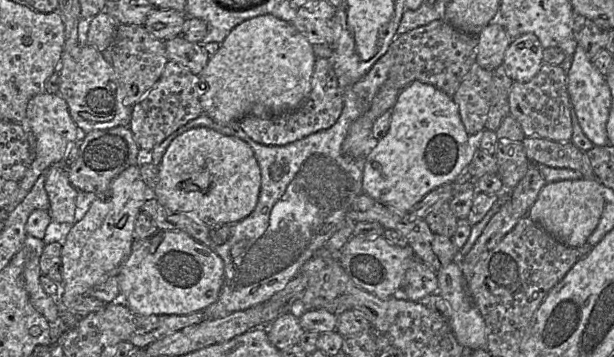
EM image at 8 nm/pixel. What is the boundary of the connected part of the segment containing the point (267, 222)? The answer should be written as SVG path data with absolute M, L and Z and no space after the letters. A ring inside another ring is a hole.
M393 43L367 74L343 90L343 109L336 123L326 130L312 133L286 145L264 145L252 140L241 128L239 121L218 123L206 114L201 114L180 127L151 151L152 163L159 167L170 143L179 135L196 127L208 127L222 134L235 136L249 144L255 153L261 171L261 187L254 210L244 219L230 225L228 240L213 248L224 263L224 281L216 302L203 310L207 319L217 319L233 312L245 310L269 300L293 279L301 267L313 255L325 247L328 240L346 225L346 214L357 197L363 194L363 169L365 159L354 159L342 153L342 143L351 124L367 111L380 87L388 79L394 62Z

